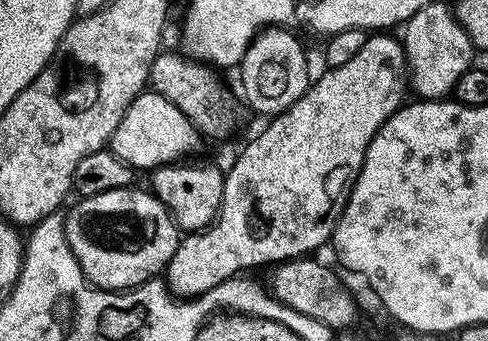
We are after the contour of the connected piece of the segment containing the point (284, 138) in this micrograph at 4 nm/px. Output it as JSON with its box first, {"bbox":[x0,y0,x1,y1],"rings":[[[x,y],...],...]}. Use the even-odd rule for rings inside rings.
{"bbox":[164,34,408,298],"rings":[[[370,34],[367,35],[364,47],[360,50],[360,54],[356,54],[356,58],[344,62],[344,66],[336,66],[335,68],[326,68],[323,76],[313,81],[310,89],[304,93],[296,102],[292,102],[292,106],[288,106],[288,110],[278,113],[269,121],[270,124],[238,157],[234,160],[230,172],[225,173],[226,181],[224,182],[224,198],[222,205],[218,211],[218,216],[214,219],[214,223],[209,228],[203,228],[200,232],[191,232],[183,235],[179,239],[176,246],[176,254],[172,254],[172,258],[168,262],[164,273],[164,283],[170,289],[172,295],[179,298],[193,298],[195,296],[203,296],[208,290],[215,288],[220,282],[230,279],[231,276],[239,275],[244,268],[262,268],[265,264],[269,266],[277,266],[285,261],[295,258],[305,257],[307,254],[314,254],[322,243],[329,241],[334,235],[334,221],[340,218],[340,214],[344,210],[346,200],[350,197],[352,186],[356,182],[356,178],[362,169],[364,162],[364,154],[368,150],[368,146],[372,142],[374,135],[380,130],[380,126],[384,126],[384,122],[393,112],[398,111],[402,107],[408,96],[408,69],[406,67],[406,49],[402,47],[401,39],[394,34]]]}

